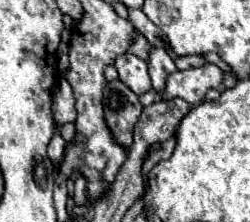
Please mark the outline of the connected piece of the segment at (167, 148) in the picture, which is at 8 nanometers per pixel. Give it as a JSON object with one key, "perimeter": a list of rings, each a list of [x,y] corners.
{"perimeter":[[[176,133],[174,137],[170,138],[168,141],[162,144],[162,148],[154,151],[148,156],[148,159],[145,160],[144,165],[142,166],[142,175],[144,175],[144,185],[145,190],[148,189],[148,173],[151,171],[152,167],[159,163],[161,160],[168,159],[174,150],[176,145]]]}

